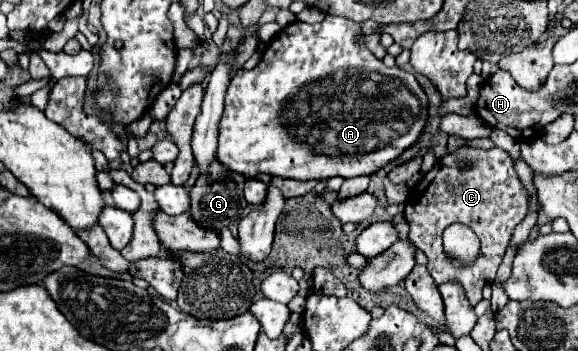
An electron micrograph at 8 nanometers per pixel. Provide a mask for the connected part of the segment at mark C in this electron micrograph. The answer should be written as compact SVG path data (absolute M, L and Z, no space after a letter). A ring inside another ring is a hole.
M463 145L457 151L441 157L435 163L435 167L409 191L403 215L411 227L409 241L417 249L421 249L429 259L427 269L435 285L447 281L461 283L469 303L475 307L481 301L483 287L493 283L497 267L507 251L511 233L527 215L527 205L529 205L529 195L523 189L513 169L509 153L505 153L503 149L485 151ZM461 163L471 163L471 165L461 169ZM457 221L469 225L475 231L475 235L481 237L481 255L469 267L461 267L449 261L441 249L441 233L451 223Z

